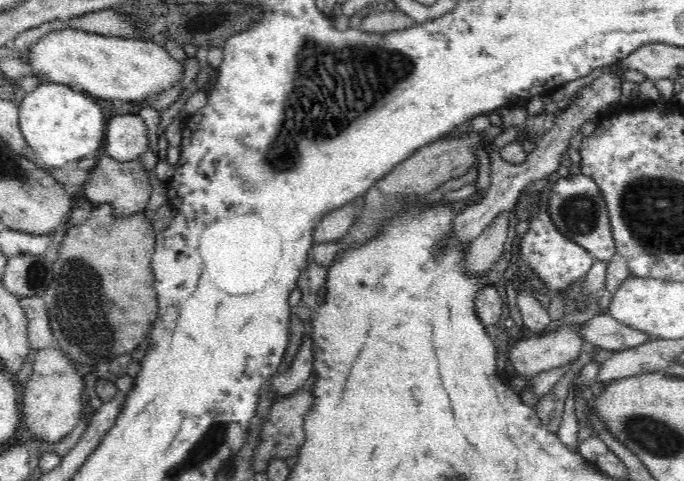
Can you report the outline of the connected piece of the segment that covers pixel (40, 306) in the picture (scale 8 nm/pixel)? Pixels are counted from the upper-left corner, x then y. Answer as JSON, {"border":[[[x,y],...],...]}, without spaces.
{"border":[[[43,295],[21,298],[21,307],[28,317],[28,341],[34,350],[53,346],[50,317]]]}

